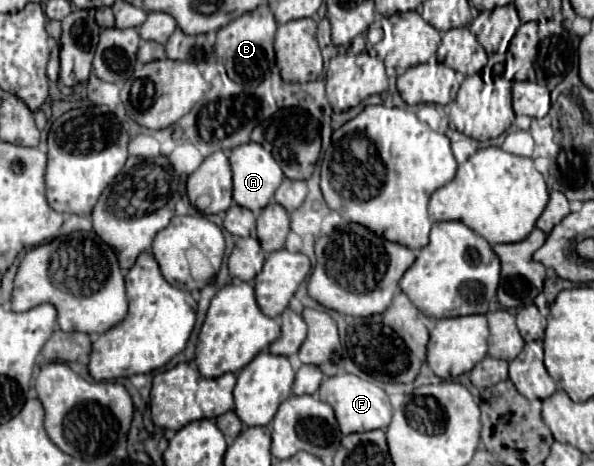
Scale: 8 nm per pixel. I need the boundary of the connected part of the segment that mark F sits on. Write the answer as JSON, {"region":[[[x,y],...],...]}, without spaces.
{"region":[[[341,373],[341,375],[333,375],[327,377],[321,383],[319,389],[319,399],[329,403],[335,411],[337,423],[341,433],[363,433],[363,431],[373,431],[373,429],[385,429],[391,421],[391,403],[389,403],[389,395],[379,389],[377,385],[351,375],[351,373]]]}

